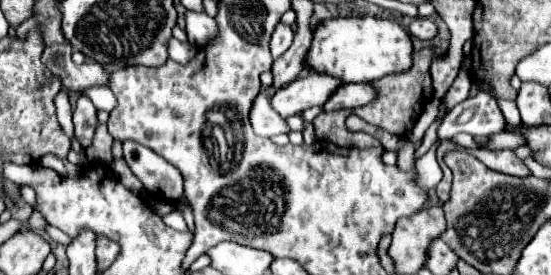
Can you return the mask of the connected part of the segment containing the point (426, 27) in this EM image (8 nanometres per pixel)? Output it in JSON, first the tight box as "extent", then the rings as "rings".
{"extent":[408,17,438,41],"rings":[[[416,17],[416,19],[412,19],[408,31],[410,31],[414,37],[418,37],[418,39],[426,39],[426,41],[430,41],[430,39],[434,39],[434,37],[438,35],[438,27],[436,27],[430,19],[424,19],[424,17]]]}

